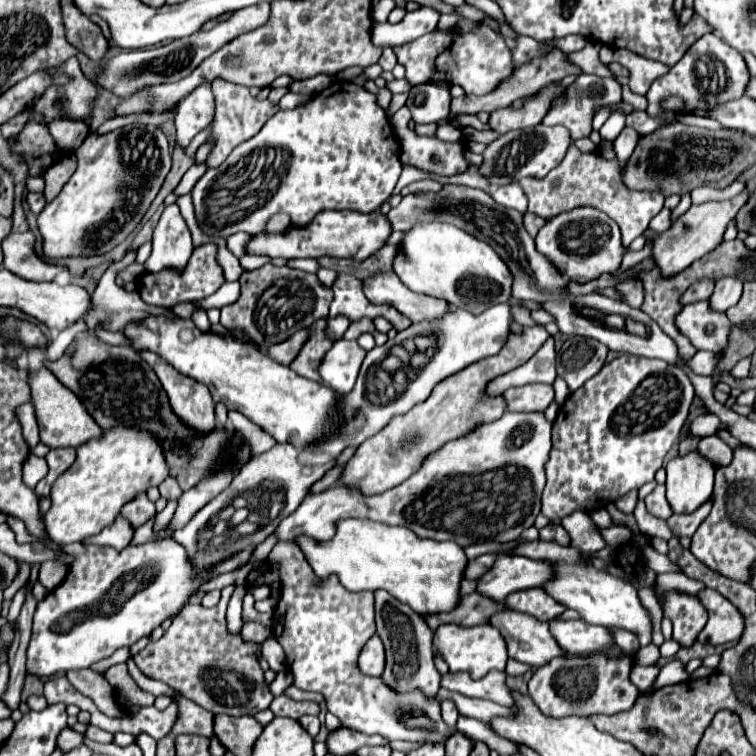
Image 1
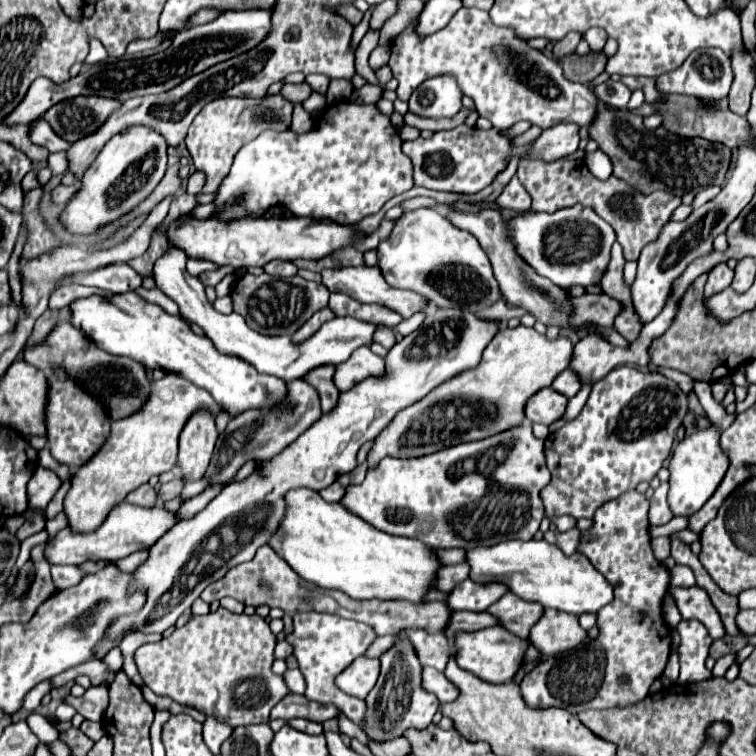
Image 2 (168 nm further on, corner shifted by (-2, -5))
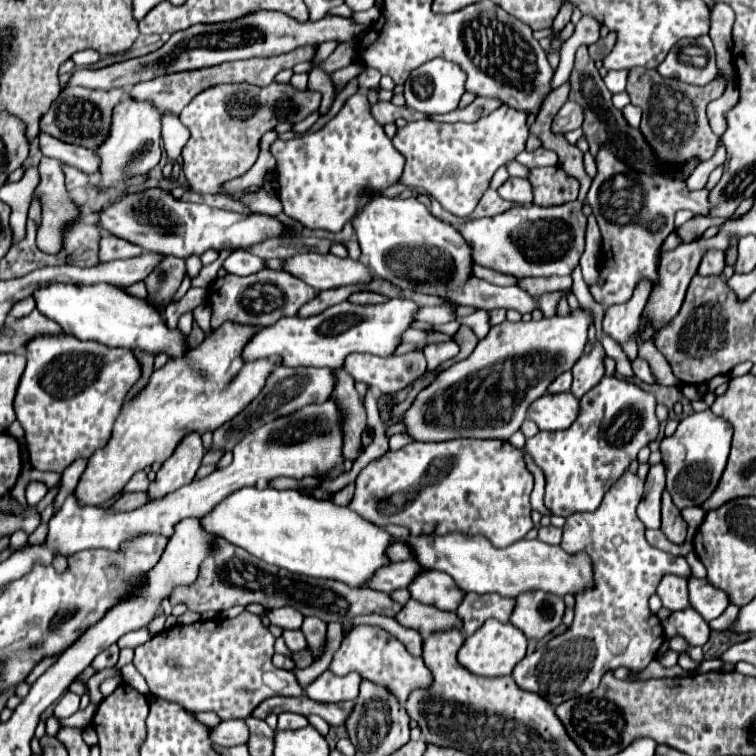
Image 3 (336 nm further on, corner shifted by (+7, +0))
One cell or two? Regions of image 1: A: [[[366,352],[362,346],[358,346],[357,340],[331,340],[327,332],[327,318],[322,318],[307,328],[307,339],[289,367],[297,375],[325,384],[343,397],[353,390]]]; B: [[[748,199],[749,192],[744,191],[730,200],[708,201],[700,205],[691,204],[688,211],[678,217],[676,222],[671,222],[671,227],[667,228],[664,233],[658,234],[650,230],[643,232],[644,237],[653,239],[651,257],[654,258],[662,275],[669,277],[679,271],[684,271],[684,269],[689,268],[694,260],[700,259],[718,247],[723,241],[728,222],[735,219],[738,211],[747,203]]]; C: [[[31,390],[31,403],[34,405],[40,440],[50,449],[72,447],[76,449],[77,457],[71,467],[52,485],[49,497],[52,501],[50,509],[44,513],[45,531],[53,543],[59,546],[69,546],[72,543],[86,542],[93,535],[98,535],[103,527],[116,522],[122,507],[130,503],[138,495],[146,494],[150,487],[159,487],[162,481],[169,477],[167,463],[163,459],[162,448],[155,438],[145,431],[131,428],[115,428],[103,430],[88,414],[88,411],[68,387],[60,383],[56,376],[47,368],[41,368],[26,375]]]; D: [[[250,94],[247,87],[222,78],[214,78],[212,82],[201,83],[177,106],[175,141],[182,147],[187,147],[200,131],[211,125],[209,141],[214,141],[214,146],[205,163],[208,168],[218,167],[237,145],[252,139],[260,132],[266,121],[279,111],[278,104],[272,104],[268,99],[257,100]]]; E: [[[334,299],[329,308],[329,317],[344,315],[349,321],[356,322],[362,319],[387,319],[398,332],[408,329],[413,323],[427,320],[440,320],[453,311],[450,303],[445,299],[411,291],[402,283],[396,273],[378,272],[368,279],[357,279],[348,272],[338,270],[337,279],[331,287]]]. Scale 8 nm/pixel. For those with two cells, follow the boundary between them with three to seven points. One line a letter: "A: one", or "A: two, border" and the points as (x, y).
A: two, border (335, 341), (317, 364), (317, 373), (323, 383)
B: one
C: two, border (103, 430), (97, 438), (87, 440), (76, 449)
D: two, border (211, 82), (215, 102), (215, 112), (210, 122), (211, 124)
E: two, border (363, 280), (363, 290), (369, 300), (376, 304), (384, 303), (393, 306), (413, 322)

